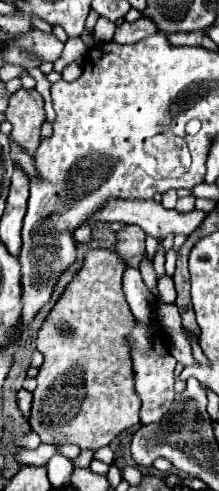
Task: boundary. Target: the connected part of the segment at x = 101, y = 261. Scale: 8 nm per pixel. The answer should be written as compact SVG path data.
M92 249L88 251L82 269L76 273L74 281L66 287L60 301L54 305L46 317L42 329L38 331L36 349L44 353L44 363L40 367L40 381L30 409L30 427L42 443L68 445L74 443L82 449L100 449L108 445L122 431L132 429L140 423L138 411L140 401L134 391L134 369L130 363L130 351L126 351L126 335L134 327L134 315L126 303L122 291L122 275L126 271L126 261L112 249Z

